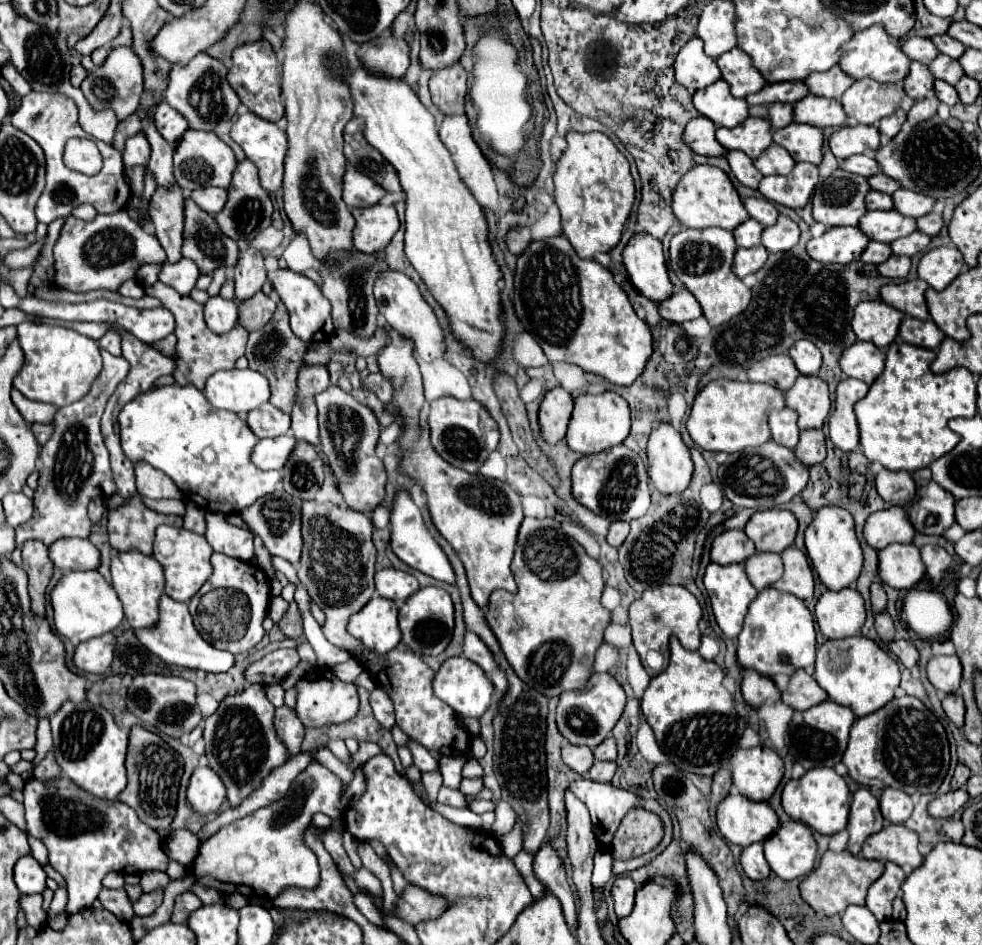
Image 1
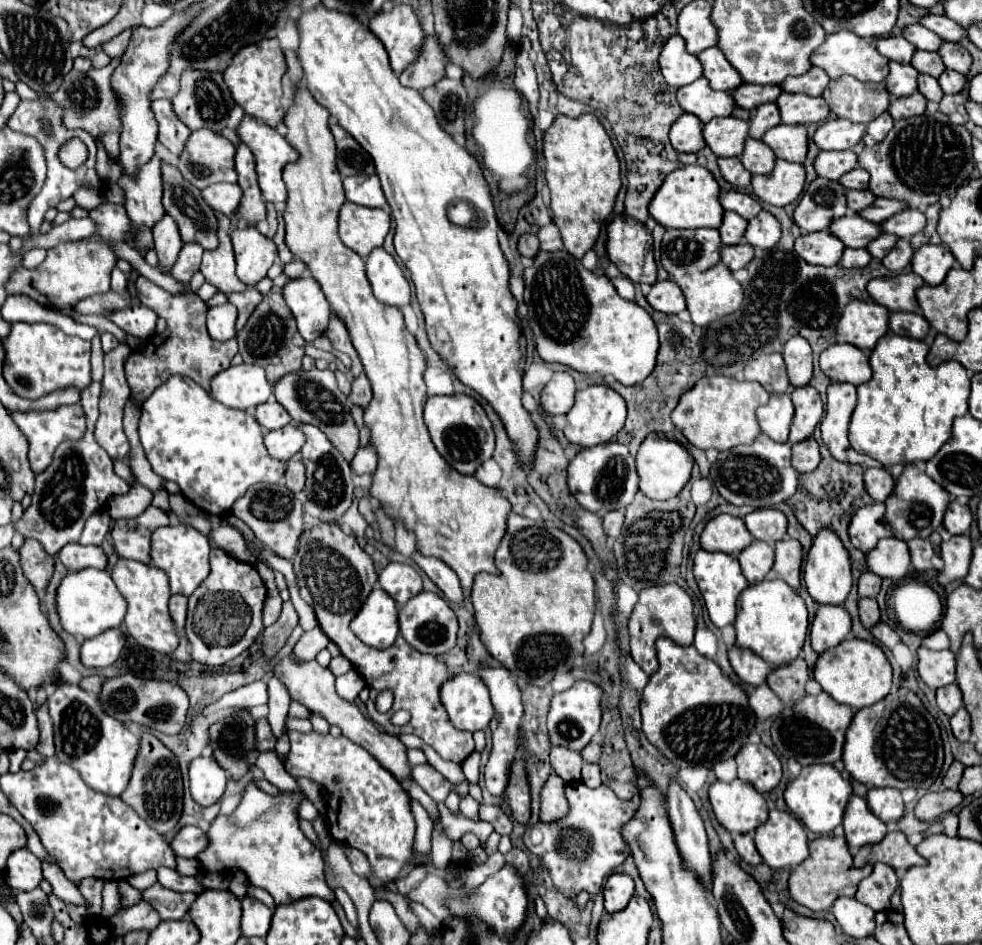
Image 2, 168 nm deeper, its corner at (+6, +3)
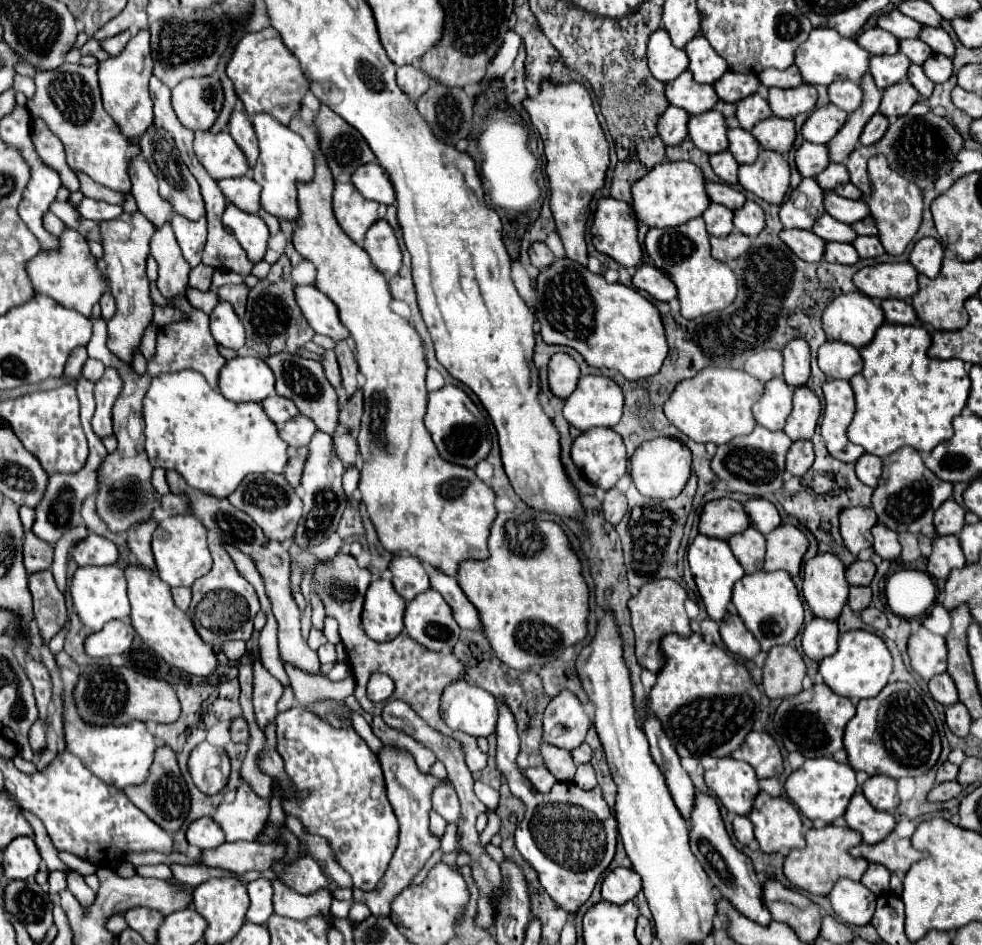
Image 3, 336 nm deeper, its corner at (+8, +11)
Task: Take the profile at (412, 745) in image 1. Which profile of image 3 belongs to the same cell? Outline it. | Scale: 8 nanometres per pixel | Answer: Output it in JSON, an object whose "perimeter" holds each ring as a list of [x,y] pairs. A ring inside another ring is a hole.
{"perimeter":[[[441,783],[433,789],[433,809],[445,817],[445,821],[457,823],[459,819],[459,799],[449,783]]]}

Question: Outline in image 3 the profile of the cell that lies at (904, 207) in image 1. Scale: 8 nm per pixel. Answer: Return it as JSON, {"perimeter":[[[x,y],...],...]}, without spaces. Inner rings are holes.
{"perimeter":[[[833,191],[827,193],[827,197],[825,197],[825,209],[831,217],[835,217],[843,223],[849,223],[849,225],[871,215],[871,211],[867,211],[867,203],[863,203],[863,199],[857,199],[857,201],[843,199]]]}

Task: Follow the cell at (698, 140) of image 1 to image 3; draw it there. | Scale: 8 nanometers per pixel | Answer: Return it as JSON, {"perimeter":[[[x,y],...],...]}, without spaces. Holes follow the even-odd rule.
{"perimeter":[[[671,105],[659,119],[659,135],[665,141],[665,145],[679,145],[687,139],[687,123],[689,113],[681,107]]]}

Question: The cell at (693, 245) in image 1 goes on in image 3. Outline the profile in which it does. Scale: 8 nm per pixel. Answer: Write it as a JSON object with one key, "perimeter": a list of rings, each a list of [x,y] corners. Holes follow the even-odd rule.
{"perimeter":[[[701,217],[691,219],[677,227],[665,229],[649,229],[645,237],[645,249],[655,263],[657,269],[667,273],[679,291],[681,315],[685,319],[695,319],[699,315],[707,315],[713,311],[721,311],[729,307],[737,297],[737,277],[729,269],[729,265],[719,263],[711,257],[709,233],[705,231],[705,223]]]}

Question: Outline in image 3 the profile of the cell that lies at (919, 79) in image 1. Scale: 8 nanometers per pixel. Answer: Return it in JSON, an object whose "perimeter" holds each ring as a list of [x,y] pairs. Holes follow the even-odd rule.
{"perimeter":[[[903,53],[875,55],[875,57],[871,57],[869,71],[871,71],[879,91],[885,91],[893,83],[899,83],[899,81],[907,79],[909,65],[911,65],[911,61]]]}

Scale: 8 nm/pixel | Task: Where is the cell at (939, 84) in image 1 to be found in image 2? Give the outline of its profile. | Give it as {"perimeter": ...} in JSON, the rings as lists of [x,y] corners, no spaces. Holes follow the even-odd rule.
{"perimeter":[[[919,75],[917,77],[917,83],[919,83],[919,93],[927,99],[927,101],[941,101],[941,97],[943,97],[943,91],[941,91],[941,87],[939,87],[939,83],[937,83],[937,79],[935,77],[931,77],[931,75]]]}

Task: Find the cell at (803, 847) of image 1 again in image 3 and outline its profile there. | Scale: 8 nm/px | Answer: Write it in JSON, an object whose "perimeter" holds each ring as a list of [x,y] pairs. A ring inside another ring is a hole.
{"perimeter":[[[761,791],[753,803],[749,819],[755,827],[755,839],[759,841],[763,853],[777,853],[783,847],[805,847],[801,815],[787,799],[771,797]]]}

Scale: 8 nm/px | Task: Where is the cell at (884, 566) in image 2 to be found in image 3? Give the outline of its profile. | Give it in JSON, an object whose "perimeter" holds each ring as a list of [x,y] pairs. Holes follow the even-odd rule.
{"perimeter":[[[877,523],[873,527],[873,537],[875,537],[875,543],[873,543],[873,549],[879,557],[887,559],[887,561],[895,561],[901,557],[901,545],[899,545],[899,539],[897,539],[897,533],[883,527],[881,523]]]}

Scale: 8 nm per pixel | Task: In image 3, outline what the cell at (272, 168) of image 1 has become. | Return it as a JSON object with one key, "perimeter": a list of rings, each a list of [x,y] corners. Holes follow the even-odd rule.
{"perimeter":[[[257,113],[251,119],[259,139],[259,159],[253,167],[253,179],[261,185],[261,207],[279,219],[295,221],[297,209],[297,181],[311,181],[313,177],[313,151],[305,141],[283,123],[277,123],[267,113]]]}

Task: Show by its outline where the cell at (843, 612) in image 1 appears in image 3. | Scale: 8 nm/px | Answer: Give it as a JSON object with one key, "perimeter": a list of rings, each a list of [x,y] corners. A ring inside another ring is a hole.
{"perimeter":[[[813,617],[813,621],[807,623],[803,631],[803,639],[801,639],[803,651],[807,653],[807,657],[821,661],[837,651],[837,637],[839,637],[837,621]]]}

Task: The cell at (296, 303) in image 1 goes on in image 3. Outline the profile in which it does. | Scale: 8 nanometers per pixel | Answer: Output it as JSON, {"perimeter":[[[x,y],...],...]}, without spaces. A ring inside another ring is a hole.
{"perimeter":[[[297,285],[295,287],[295,301],[299,303],[303,317],[307,319],[309,327],[315,333],[327,335],[333,341],[341,341],[341,339],[349,337],[349,331],[339,321],[335,303],[327,295],[323,295],[317,287]]]}

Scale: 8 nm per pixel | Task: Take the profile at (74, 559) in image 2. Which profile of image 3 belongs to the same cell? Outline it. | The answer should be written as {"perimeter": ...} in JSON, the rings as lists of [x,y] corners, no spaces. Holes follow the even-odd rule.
{"perimeter":[[[89,533],[71,549],[71,557],[77,565],[113,565],[119,557],[115,543]]]}

